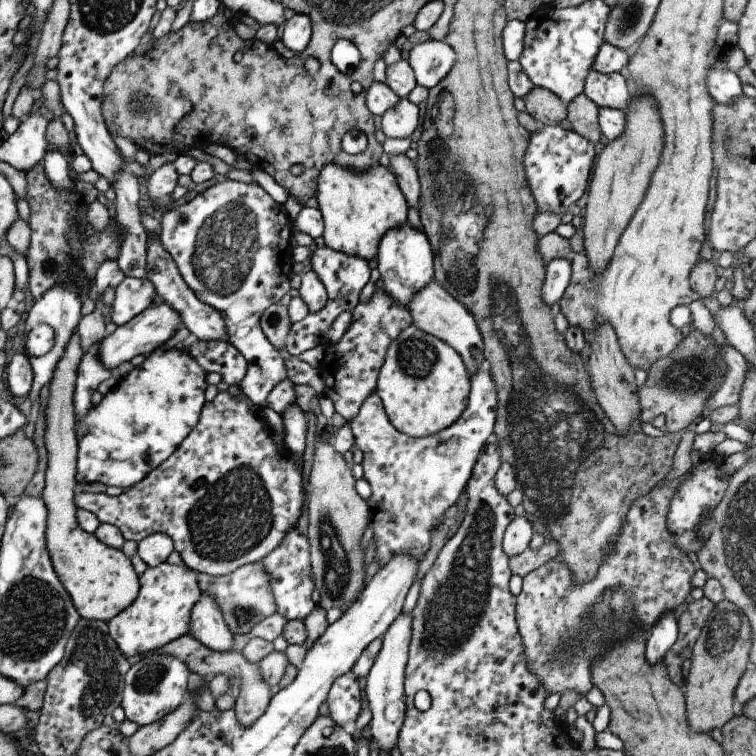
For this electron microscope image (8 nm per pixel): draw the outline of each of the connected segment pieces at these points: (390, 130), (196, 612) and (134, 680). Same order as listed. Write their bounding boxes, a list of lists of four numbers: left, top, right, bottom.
[[379,98,418,139],[186,593,233,651],[120,652,190,727]]

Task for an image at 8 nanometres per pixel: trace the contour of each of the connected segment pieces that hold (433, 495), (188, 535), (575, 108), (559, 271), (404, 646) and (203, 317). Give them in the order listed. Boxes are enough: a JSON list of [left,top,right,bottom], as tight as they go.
[[348,370,496,567],[72,391,305,576],[565,93,601,143],[540,258,570,306],[363,614,410,752],[146,238,226,341]]

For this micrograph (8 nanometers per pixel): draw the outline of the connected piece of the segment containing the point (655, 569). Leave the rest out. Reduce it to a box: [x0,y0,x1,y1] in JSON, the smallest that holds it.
[514,470,696,697]

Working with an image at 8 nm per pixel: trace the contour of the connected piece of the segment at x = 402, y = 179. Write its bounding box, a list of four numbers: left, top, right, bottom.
[389,154,420,211]

